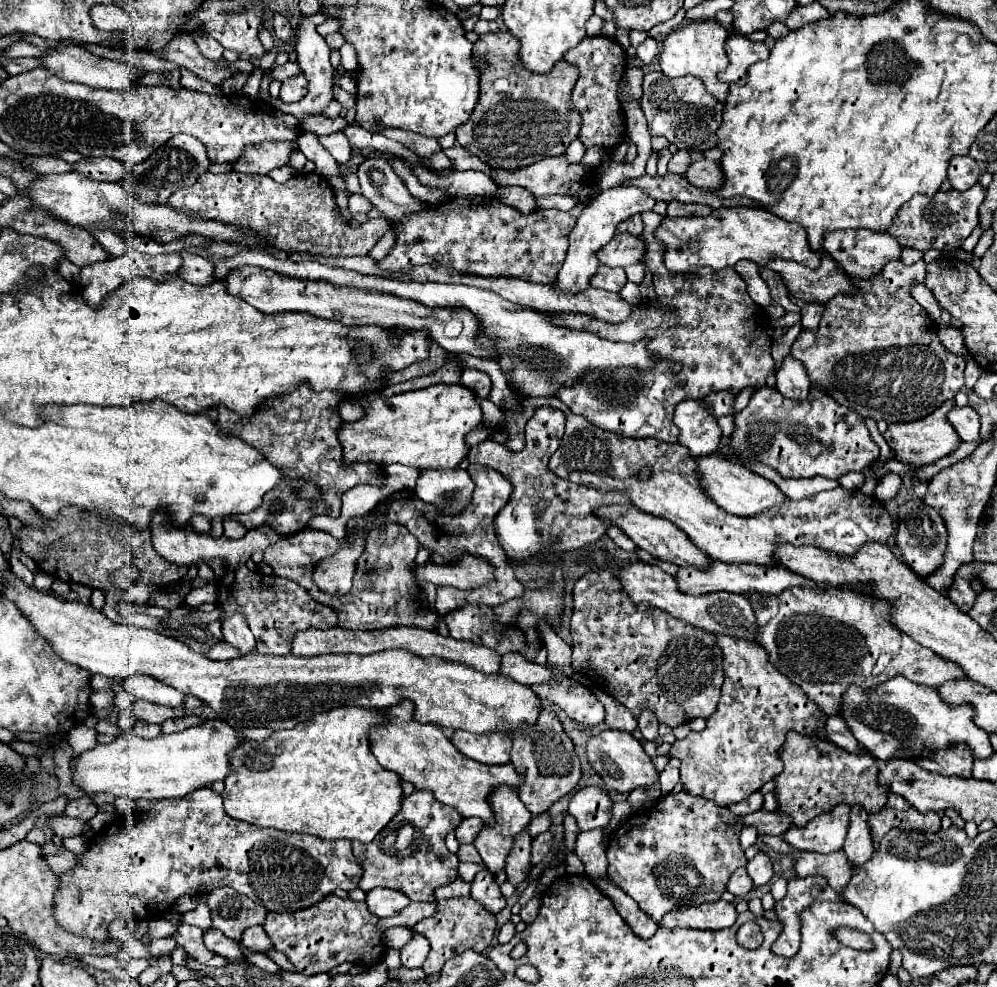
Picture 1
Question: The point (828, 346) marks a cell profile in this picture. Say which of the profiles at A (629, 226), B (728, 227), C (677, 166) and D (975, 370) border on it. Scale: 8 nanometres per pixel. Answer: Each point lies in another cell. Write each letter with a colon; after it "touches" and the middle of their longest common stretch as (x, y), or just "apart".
A: apart
B: apart
C: apart
D: touches (963, 373)

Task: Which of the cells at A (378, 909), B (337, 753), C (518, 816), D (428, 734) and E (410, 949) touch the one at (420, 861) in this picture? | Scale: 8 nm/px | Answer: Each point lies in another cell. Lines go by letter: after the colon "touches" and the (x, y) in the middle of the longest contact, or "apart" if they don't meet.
A: touches (391, 889)
B: touches (382, 827)
C: apart
D: touches (440, 801)
E: apart

